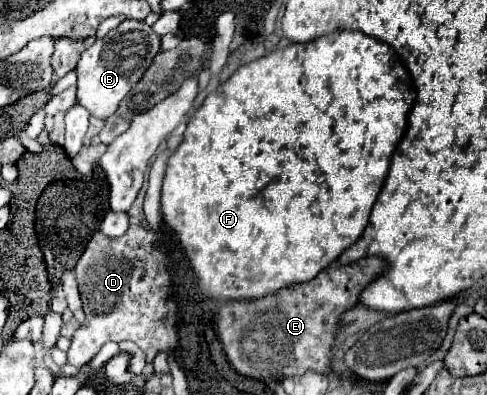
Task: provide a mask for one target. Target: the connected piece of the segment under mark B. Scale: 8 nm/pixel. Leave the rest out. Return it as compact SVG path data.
M127 19L111 29L103 39L97 39L85 49L75 65L77 73L77 103L83 105L93 117L107 119L131 87L143 77L153 57L159 53L159 35L143 21Z

